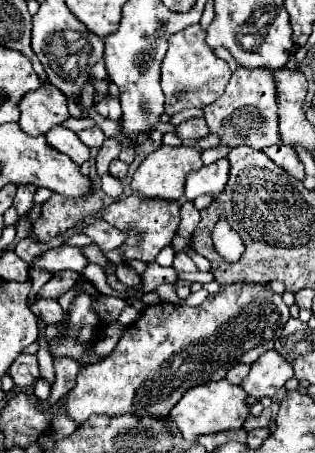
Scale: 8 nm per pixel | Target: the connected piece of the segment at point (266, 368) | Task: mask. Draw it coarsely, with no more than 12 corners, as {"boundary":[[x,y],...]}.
{"boundary":[[270,351],[252,363],[242,389],[274,397],[292,375],[290,363]]}

